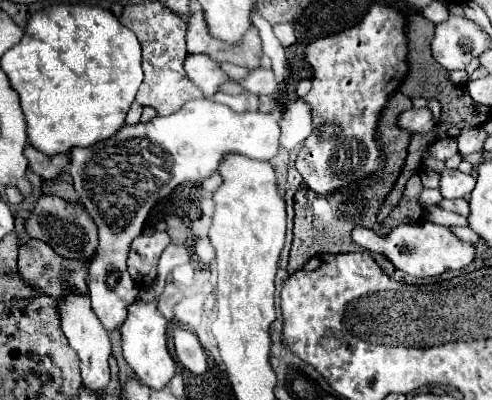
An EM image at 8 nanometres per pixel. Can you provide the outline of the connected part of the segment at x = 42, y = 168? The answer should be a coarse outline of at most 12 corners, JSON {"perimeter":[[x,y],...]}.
{"perimeter":[[31,145],[25,149],[31,171],[45,181],[69,167],[69,157],[45,157]]}

